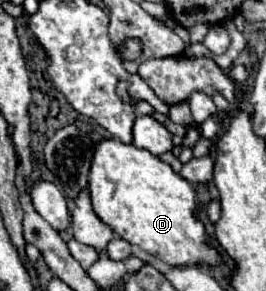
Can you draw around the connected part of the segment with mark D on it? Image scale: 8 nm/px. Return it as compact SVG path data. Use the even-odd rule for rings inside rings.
M119 139L101 141L93 155L89 191L95 213L109 223L117 235L165 265L217 267L223 263L223 257L209 243L205 225L197 215L195 189L149 151L125 145Z

